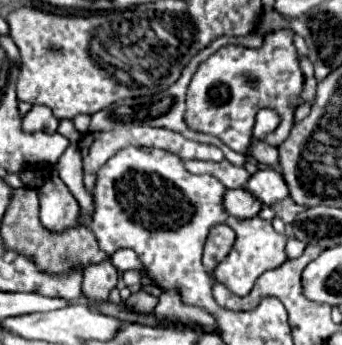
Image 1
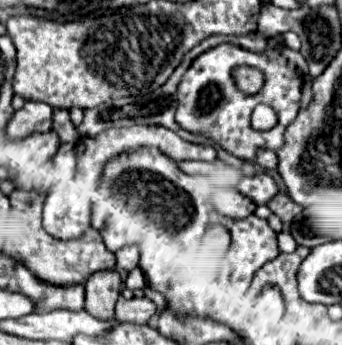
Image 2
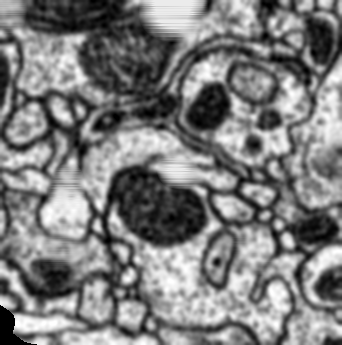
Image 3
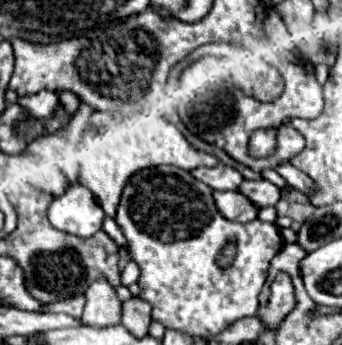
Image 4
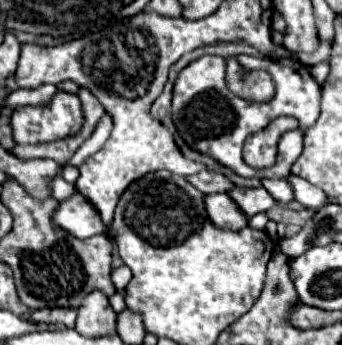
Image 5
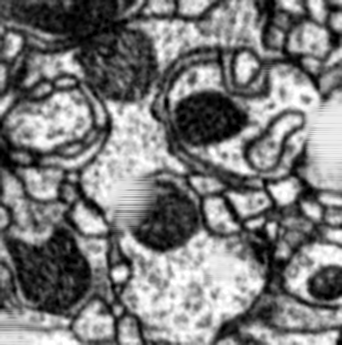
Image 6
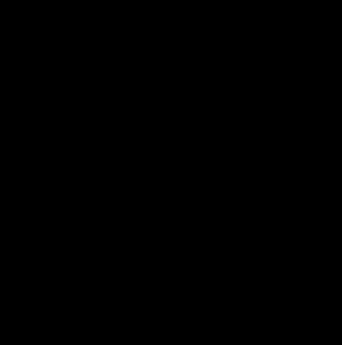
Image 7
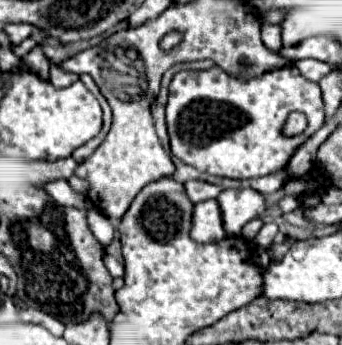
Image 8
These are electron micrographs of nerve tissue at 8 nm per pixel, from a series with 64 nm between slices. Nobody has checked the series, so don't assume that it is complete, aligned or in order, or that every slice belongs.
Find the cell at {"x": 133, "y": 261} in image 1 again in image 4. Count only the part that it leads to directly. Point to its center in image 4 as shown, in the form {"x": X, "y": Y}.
{"x": 110, "y": 226}

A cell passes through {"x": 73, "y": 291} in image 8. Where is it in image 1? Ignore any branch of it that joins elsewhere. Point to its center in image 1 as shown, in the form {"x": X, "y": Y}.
{"x": 54, "y": 254}

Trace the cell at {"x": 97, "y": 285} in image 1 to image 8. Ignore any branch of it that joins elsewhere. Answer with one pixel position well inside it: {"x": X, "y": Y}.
{"x": 93, "y": 336}

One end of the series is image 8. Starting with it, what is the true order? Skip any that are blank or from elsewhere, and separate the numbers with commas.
8, 6, 5, 4, 3, 2, 1

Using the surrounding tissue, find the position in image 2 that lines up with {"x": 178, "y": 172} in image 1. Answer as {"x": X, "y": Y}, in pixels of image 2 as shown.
{"x": 174, "y": 170}

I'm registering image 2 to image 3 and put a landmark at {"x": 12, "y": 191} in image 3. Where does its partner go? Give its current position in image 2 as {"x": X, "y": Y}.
{"x": 16, "y": 193}

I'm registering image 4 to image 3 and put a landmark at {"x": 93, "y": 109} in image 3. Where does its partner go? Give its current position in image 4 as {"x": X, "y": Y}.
{"x": 88, "y": 113}

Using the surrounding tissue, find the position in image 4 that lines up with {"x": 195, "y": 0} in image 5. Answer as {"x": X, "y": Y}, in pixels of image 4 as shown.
{"x": 189, "y": 3}

